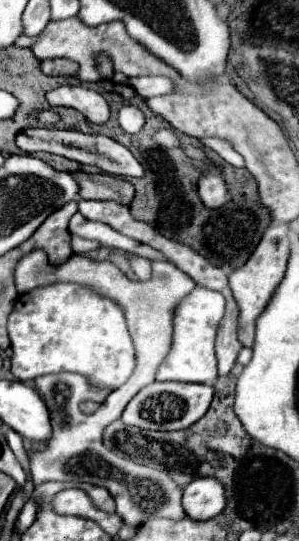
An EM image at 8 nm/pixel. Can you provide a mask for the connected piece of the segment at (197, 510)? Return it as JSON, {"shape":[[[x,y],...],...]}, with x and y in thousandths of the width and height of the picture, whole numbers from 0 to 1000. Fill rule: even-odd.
{"shape":[[[662,882],[629,900],[615,900],[615,922],[609,922],[622,952],[662,963],[709,959],[736,952],[756,937],[749,919],[749,896],[736,885],[709,882]]]}

